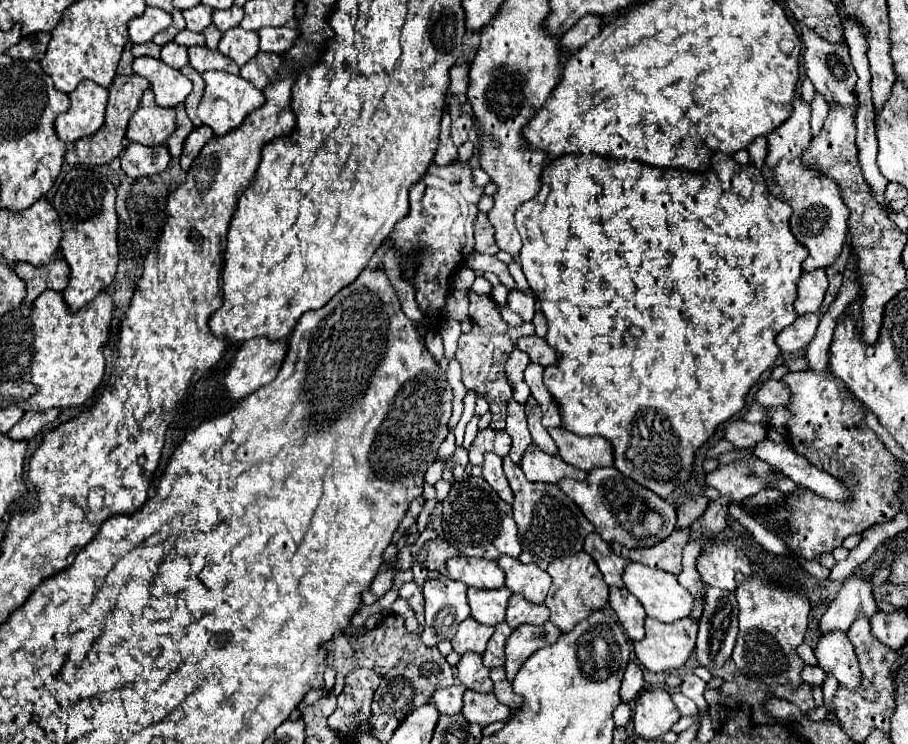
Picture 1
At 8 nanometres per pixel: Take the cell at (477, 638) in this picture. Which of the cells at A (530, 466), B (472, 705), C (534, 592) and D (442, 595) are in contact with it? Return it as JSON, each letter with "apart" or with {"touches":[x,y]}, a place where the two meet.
{"A":"apart","B":"apart","C":"apart","D":{"touches":[458,626]}}

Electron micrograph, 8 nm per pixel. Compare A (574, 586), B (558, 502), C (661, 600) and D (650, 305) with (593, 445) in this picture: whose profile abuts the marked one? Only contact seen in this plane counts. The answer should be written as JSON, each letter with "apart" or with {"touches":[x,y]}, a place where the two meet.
{"A":"apart","B":"apart","C":"apart","D":{"touches":[592,436]}}

